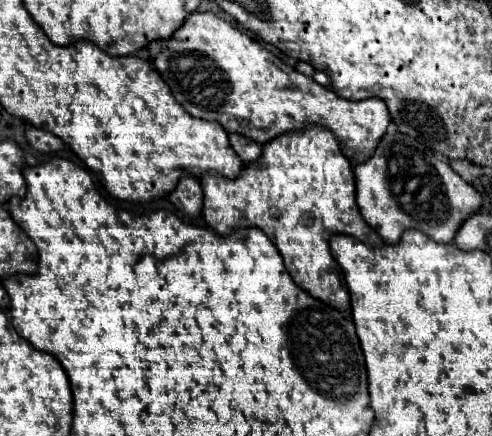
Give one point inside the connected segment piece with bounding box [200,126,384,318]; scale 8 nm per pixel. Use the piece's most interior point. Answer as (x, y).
(301, 191)

